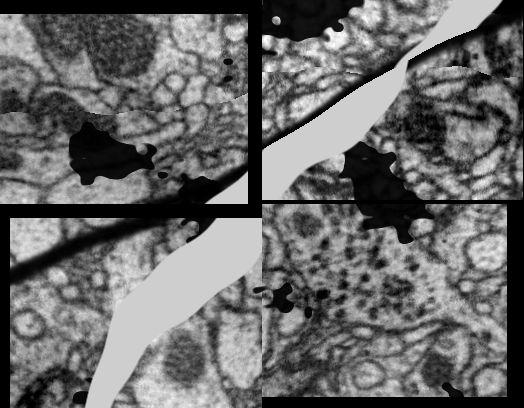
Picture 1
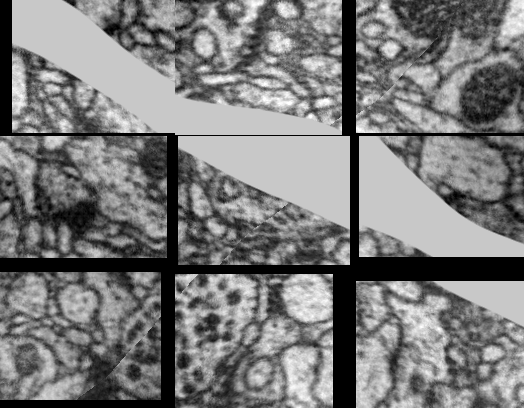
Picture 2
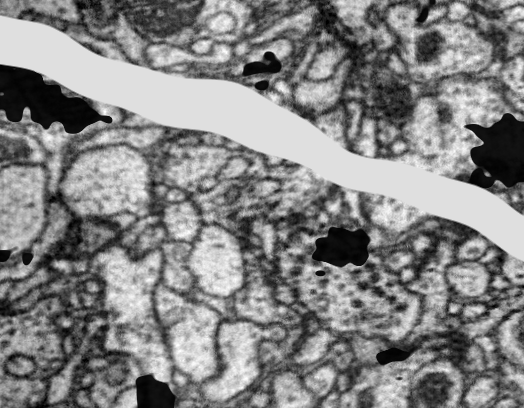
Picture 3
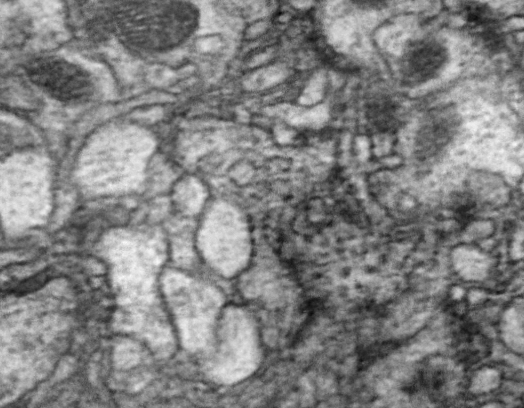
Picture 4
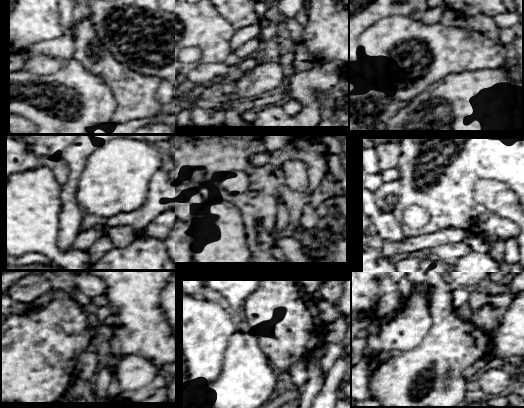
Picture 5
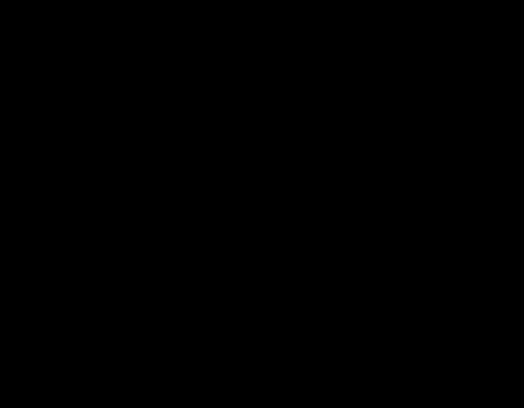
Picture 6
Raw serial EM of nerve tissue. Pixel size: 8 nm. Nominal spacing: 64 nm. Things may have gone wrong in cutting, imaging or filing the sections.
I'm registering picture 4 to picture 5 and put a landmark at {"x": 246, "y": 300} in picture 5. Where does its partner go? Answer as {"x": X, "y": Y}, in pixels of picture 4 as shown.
{"x": 238, "y": 273}

